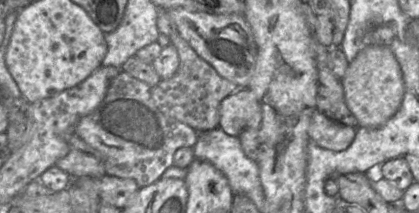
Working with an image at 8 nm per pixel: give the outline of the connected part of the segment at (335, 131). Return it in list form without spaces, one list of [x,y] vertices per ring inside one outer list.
[[[315,110],[308,126],[309,139],[319,147],[335,152],[347,149],[356,136],[357,128],[328,118]]]

